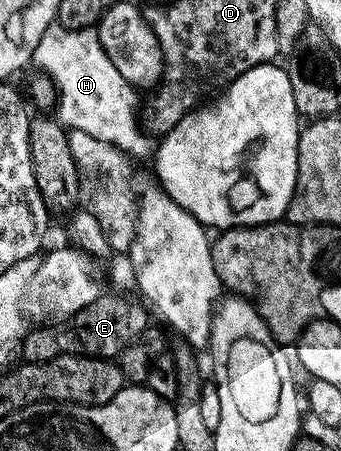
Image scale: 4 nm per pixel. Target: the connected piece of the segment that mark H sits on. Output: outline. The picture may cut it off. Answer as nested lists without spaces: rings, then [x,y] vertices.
[[[55,21],[40,37],[31,60],[34,67],[40,67],[39,70],[54,82],[56,119],[67,129],[85,131],[96,139],[116,145],[131,158],[149,158],[155,152],[155,140],[141,129],[140,119],[138,121],[134,113],[137,92],[113,66],[99,41],[97,28],[68,30]]]

